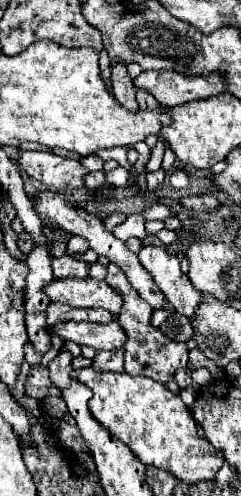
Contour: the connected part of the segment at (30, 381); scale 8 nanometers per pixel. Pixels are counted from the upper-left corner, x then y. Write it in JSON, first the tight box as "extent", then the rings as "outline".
{"extent":[25,365,59,401],"outline":[[[35,365],[31,367],[29,371],[29,377],[25,381],[25,395],[27,397],[33,397],[37,401],[43,401],[45,397],[59,397],[59,389],[51,383],[49,379],[49,373],[45,367],[41,365]]]}

